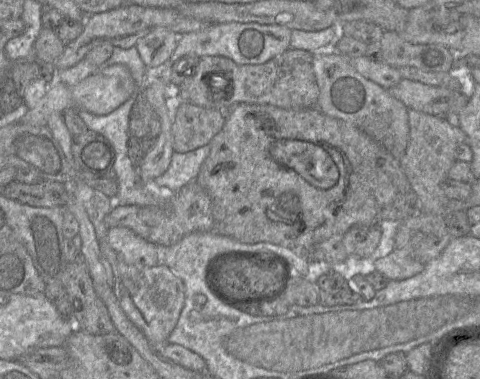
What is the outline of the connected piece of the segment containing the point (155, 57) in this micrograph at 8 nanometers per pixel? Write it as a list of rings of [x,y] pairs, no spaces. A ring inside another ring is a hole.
[[[155,28],[135,44],[144,64],[154,73],[161,73],[177,46],[179,35],[166,28]]]

